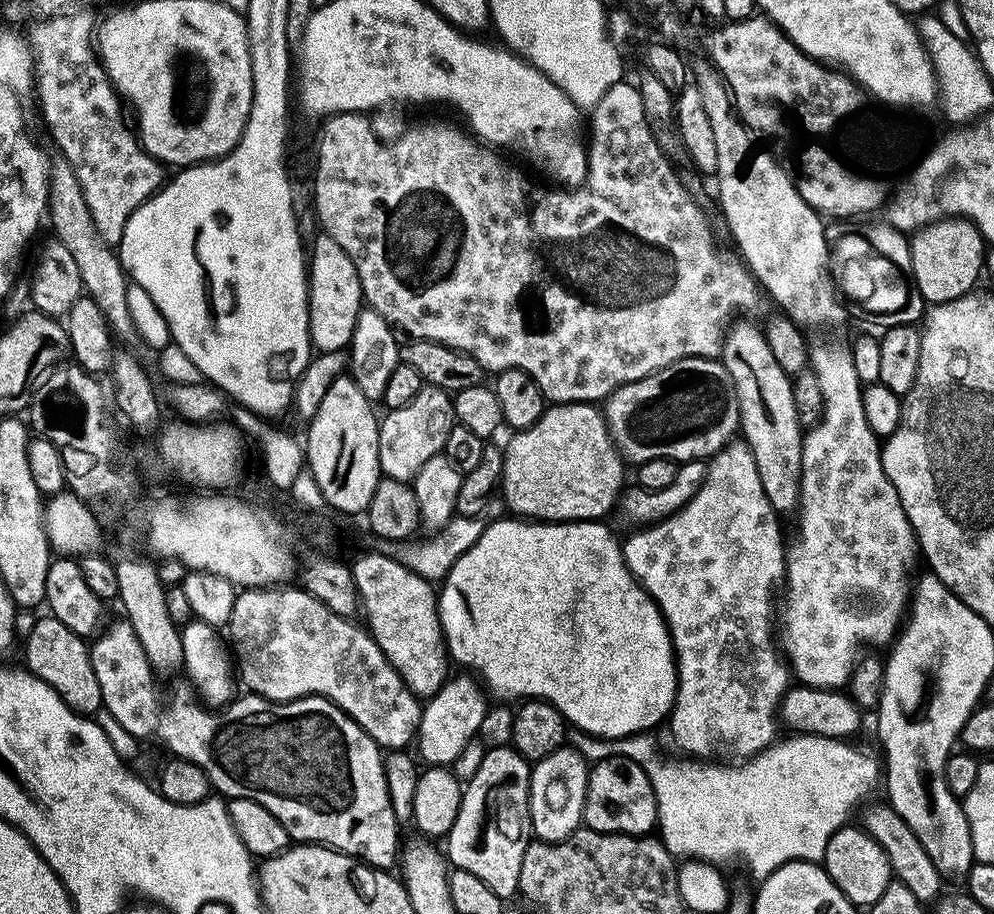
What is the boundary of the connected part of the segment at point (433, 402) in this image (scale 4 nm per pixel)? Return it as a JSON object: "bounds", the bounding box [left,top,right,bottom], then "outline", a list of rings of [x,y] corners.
{"bounds":[381,387,456,481],"outline":[[[425,387],[410,406],[402,406],[402,410],[388,412],[382,420],[381,440],[381,470],[389,480],[415,481],[418,470],[430,462],[430,458],[441,455],[448,445],[451,431],[456,427],[456,402],[453,393],[441,388]]]}

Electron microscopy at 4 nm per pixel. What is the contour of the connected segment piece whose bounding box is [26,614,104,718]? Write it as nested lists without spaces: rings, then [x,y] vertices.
[[[51,614],[40,618],[34,626],[34,632],[26,641],[28,647],[27,671],[38,677],[66,706],[70,706],[79,716],[95,717],[104,707],[102,686],[98,686],[98,674],[94,674],[92,653],[85,637],[74,634],[62,622],[55,620]]]

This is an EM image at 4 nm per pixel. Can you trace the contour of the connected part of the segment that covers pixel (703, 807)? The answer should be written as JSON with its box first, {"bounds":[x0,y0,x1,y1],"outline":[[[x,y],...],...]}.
{"bounds":[569,731,882,880],"outline":[[[573,731],[569,735],[569,745],[571,748],[583,755],[590,764],[600,763],[602,760],[609,760],[611,757],[624,756],[627,760],[638,762],[642,765],[654,786],[655,800],[658,802],[659,808],[659,825],[658,830],[664,845],[672,853],[673,856],[682,860],[701,860],[704,863],[710,863],[715,866],[725,866],[724,864],[732,864],[736,861],[746,864],[757,880],[768,879],[780,868],[792,863],[821,863],[826,854],[830,838],[833,834],[840,832],[843,827],[849,823],[850,814],[857,810],[866,802],[872,792],[877,788],[878,782],[882,780],[882,766],[870,754],[854,748],[845,741],[832,740],[818,736],[793,735],[790,739],[783,742],[777,741],[766,751],[762,751],[759,755],[747,759],[744,764],[738,768],[726,768],[724,766],[714,766],[715,764],[705,764],[696,760],[681,760],[682,762],[674,762],[672,760],[662,760],[658,758],[658,746],[653,739],[654,736],[645,734],[642,736],[632,736],[630,739],[622,740],[600,740],[594,736],[588,736],[584,732]]]}

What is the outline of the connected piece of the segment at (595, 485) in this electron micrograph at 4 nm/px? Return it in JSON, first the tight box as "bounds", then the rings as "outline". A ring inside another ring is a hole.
{"bounds":[502,404,626,524],"outline":[[[557,404],[549,407],[536,425],[517,431],[506,444],[504,453],[504,482],[502,496],[513,517],[529,522],[550,524],[583,524],[600,522],[617,511],[625,491],[624,468],[626,461],[616,449],[604,413],[595,404]]]}

